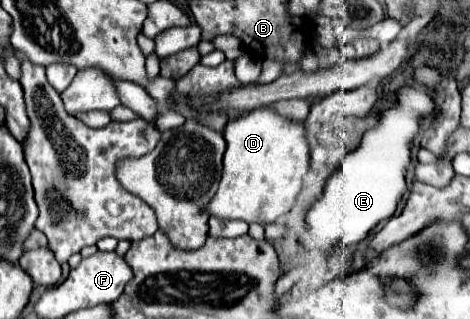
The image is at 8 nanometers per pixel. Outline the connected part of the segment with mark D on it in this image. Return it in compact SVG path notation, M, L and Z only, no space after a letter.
M258 108L238 120L228 120L224 128L224 140L228 148L224 154L224 170L220 186L214 198L204 206L204 212L208 216L216 216L222 220L244 220L246 224L256 222L266 226L276 222L282 214L286 214L292 208L296 196L304 186L304 176L308 174L310 168L310 148L304 136L304 126L278 116L270 108Z

